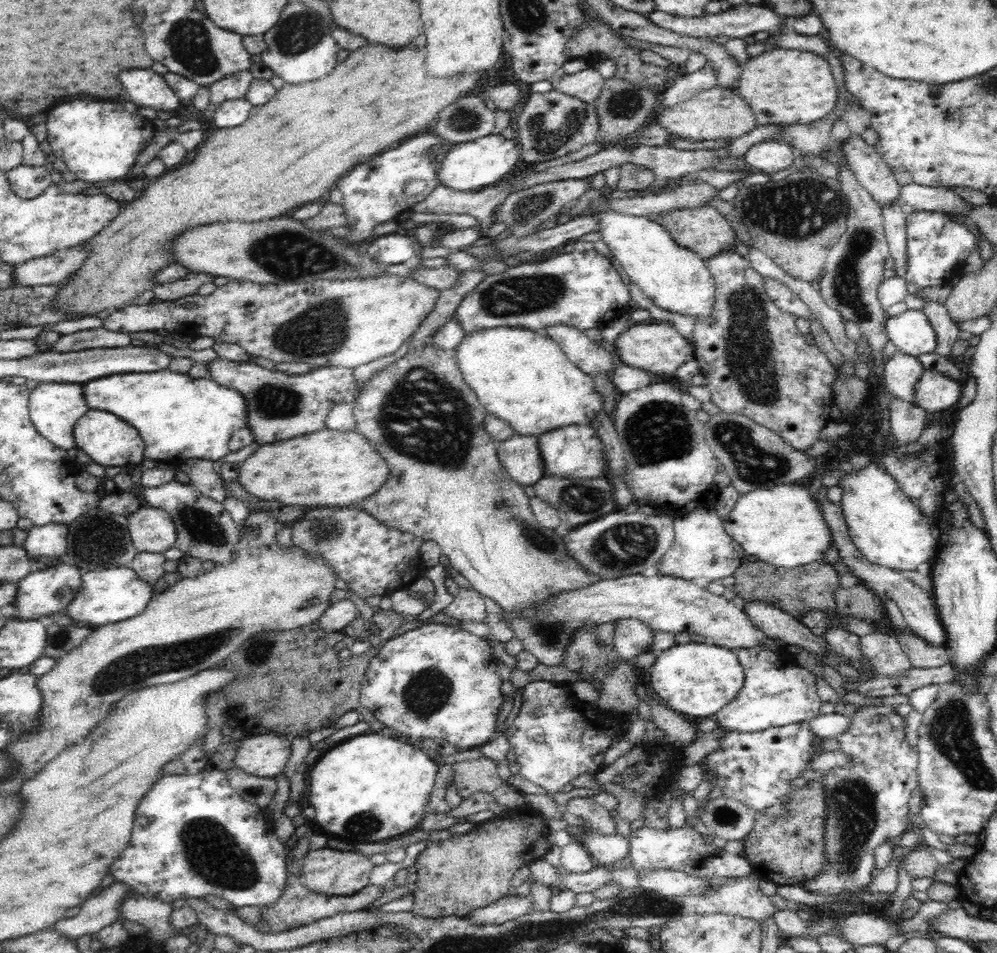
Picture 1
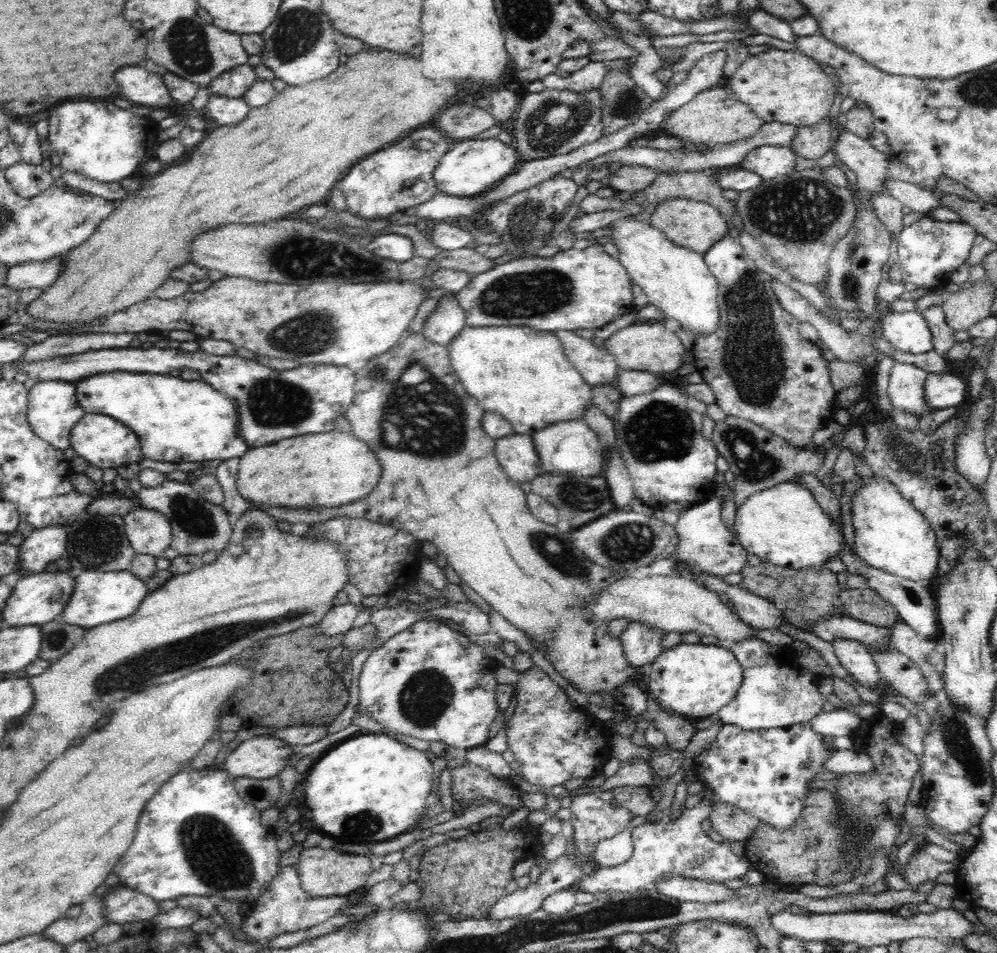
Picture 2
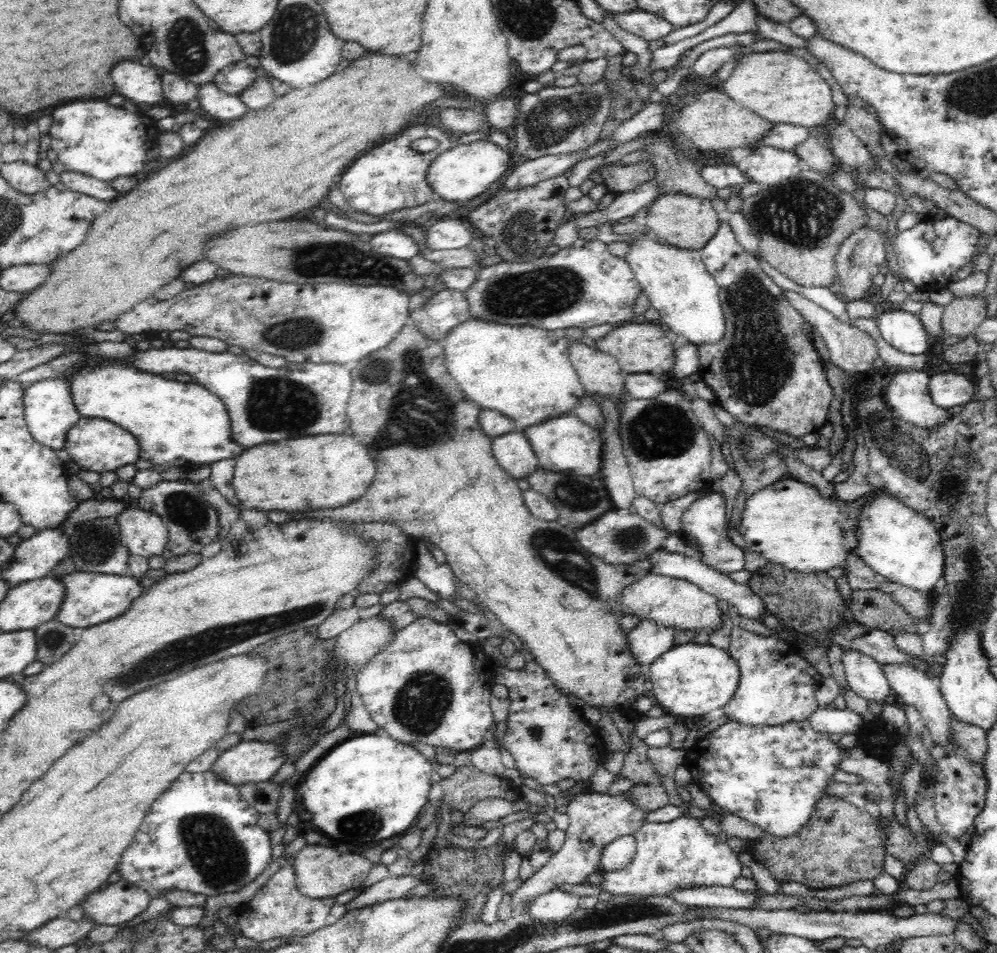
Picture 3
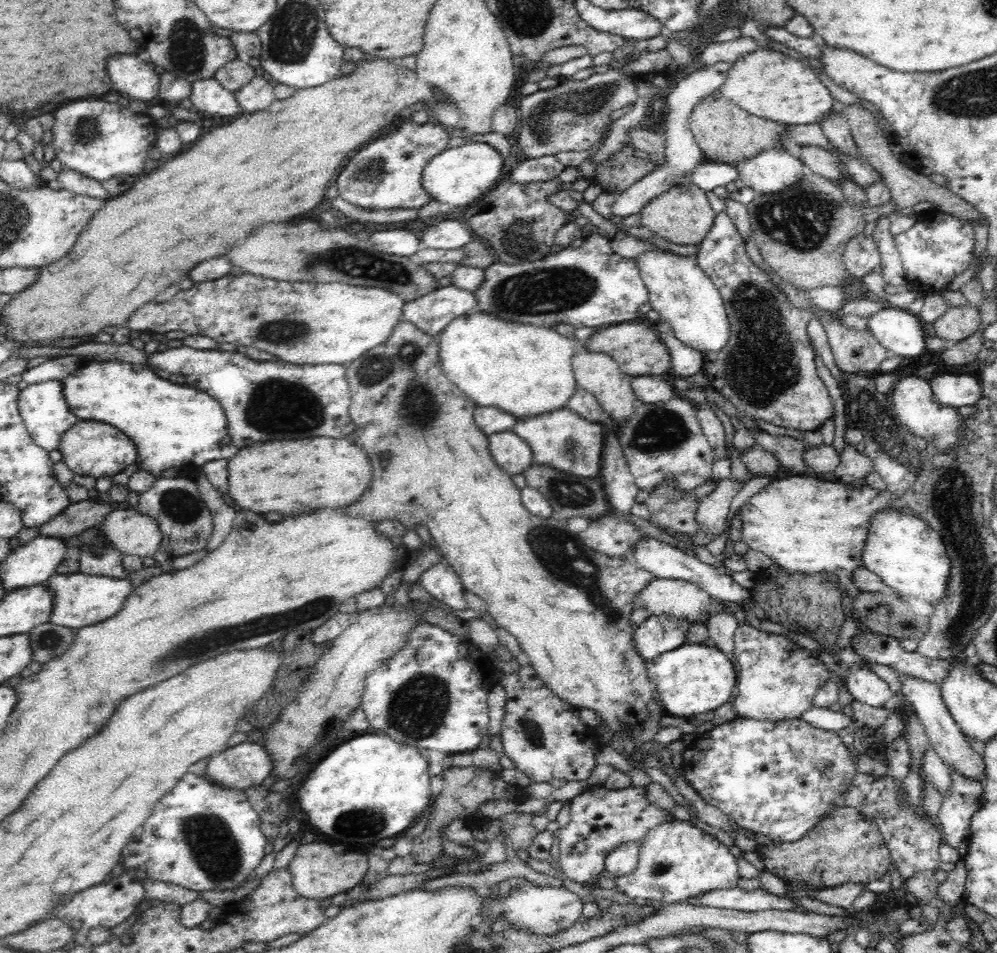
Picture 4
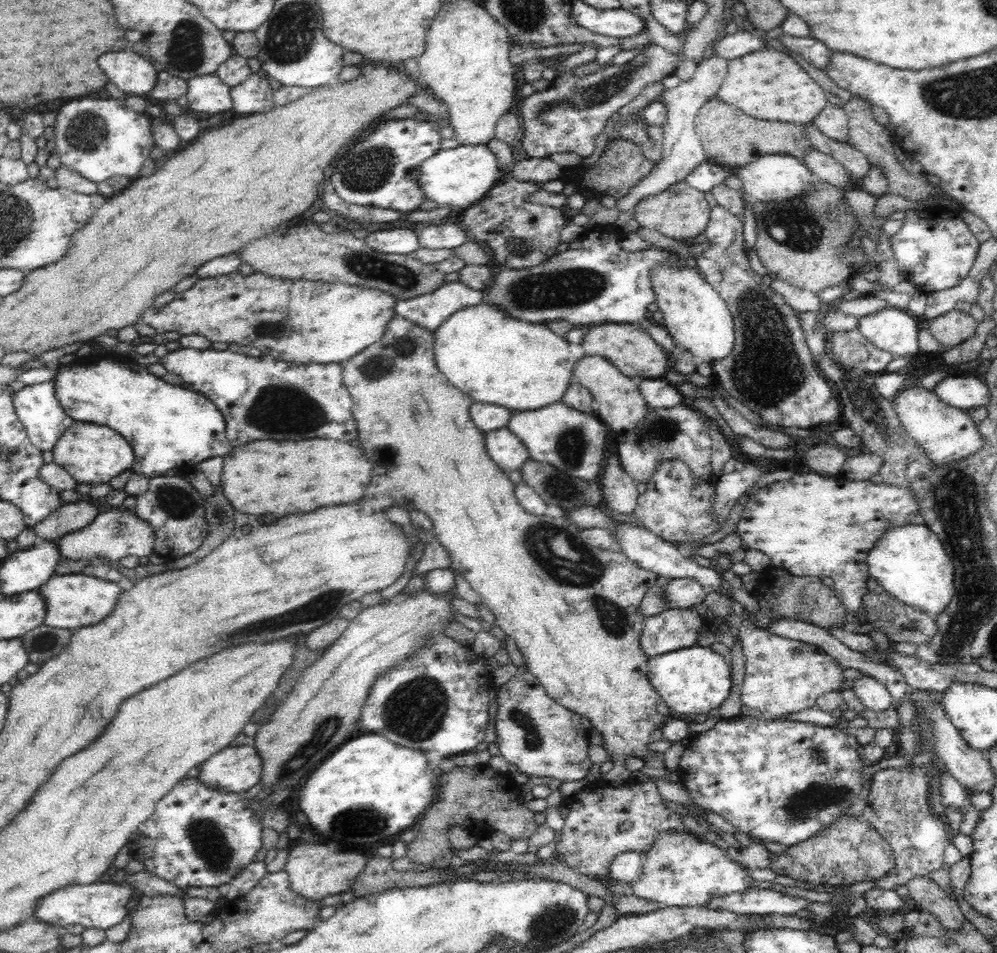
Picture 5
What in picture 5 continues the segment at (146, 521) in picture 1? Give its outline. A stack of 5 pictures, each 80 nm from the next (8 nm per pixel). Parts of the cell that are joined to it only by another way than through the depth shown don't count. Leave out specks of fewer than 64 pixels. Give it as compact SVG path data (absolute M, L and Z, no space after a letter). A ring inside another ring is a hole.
M110 510L101 512L96 518L82 530L72 531L62 538L55 540L55 545L62 558L70 560L92 560L92 558L105 558L105 560L119 561L126 556L149 556L156 552L154 549L153 528L141 518L138 518L132 510Z

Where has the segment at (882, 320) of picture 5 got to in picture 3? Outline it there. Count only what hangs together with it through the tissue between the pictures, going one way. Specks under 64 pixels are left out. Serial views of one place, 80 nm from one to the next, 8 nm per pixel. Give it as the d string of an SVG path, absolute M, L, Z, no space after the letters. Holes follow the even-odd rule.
M892 308L878 314L875 321L882 339L904 354L920 355L932 346L931 337L918 315Z

